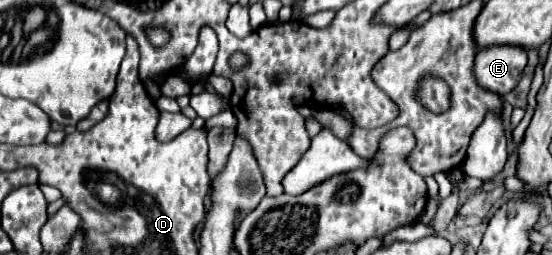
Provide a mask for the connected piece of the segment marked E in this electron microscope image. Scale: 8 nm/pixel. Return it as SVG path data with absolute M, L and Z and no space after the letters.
M488 47L476 53L474 75L476 83L486 91L496 91L498 95L510 93L526 67L526 51L520 47Z

